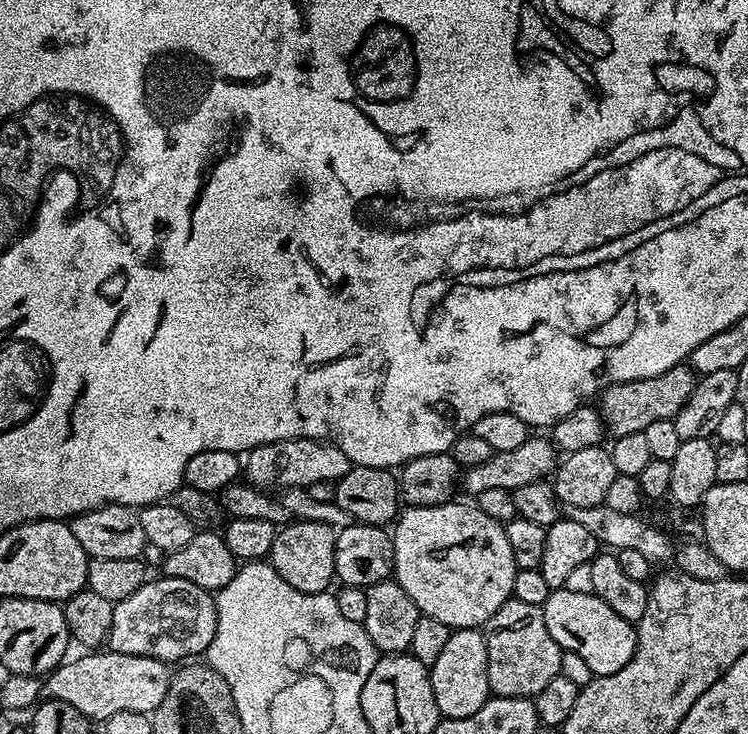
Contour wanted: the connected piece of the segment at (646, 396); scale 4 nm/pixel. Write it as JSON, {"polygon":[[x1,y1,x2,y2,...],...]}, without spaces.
{"polygon":[[682,363,662,374,654,374,654,378,638,378,634,382,611,384,598,396,598,407,605,429,613,437,625,436,644,432,646,426,652,425,653,422,673,420,678,410,686,406,686,398,690,398,697,379,691,367,687,363]]}

